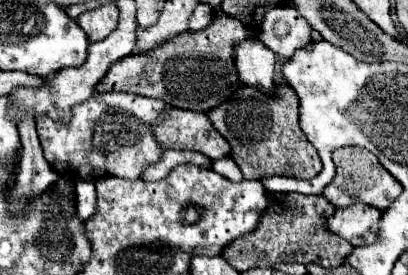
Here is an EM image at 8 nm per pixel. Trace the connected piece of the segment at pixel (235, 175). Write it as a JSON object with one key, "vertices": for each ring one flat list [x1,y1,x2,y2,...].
{"vertices":[[224,157,224,159,220,159,220,161,214,161,214,163,212,163,212,169,234,183,241,182,243,179,242,173,238,165,234,163,232,157]]}

